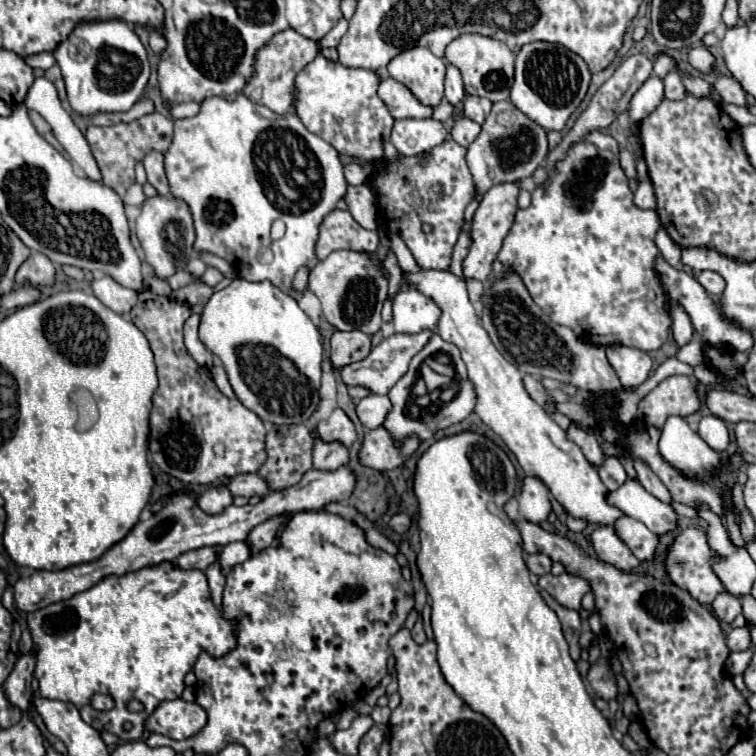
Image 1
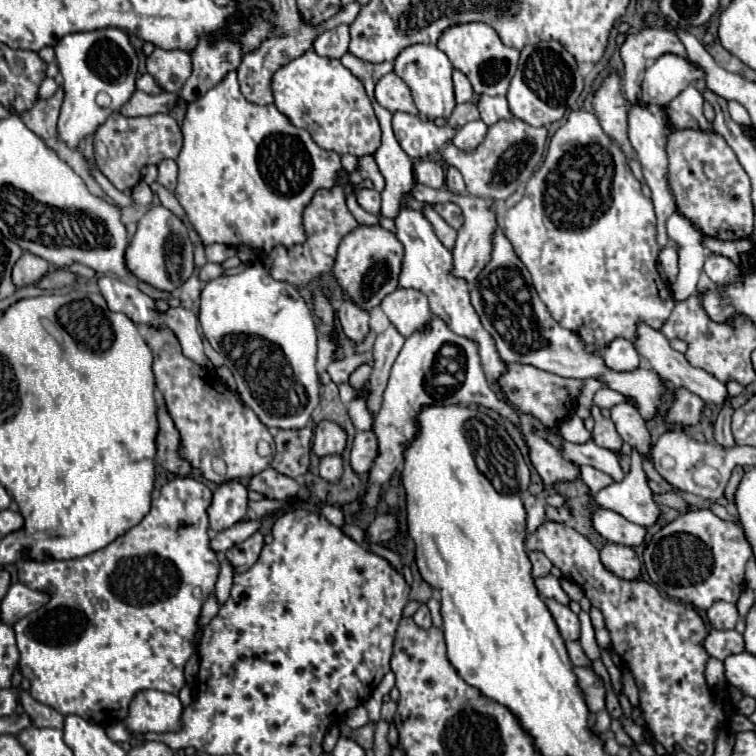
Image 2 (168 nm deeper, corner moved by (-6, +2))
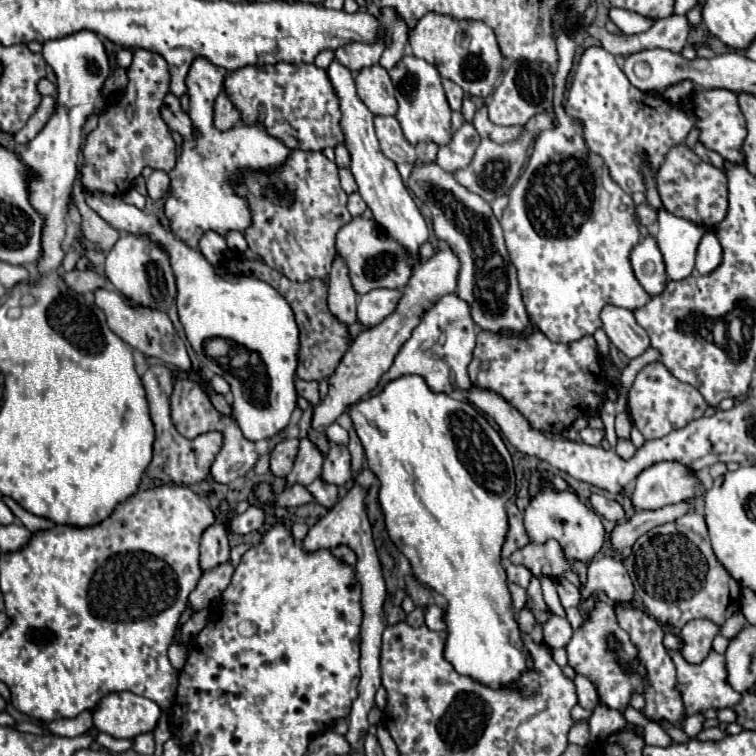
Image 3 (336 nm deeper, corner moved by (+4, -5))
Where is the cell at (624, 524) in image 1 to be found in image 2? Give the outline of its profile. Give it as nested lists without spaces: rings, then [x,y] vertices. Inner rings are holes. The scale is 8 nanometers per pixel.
[[[596,508],[592,514],[592,528],[606,540],[614,544],[624,544],[624,546],[638,546],[644,542],[646,530],[638,524],[628,522],[624,516],[606,510],[606,508]]]

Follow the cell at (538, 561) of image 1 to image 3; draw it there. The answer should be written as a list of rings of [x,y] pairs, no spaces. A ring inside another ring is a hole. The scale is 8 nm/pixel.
[[[508,565],[506,567],[506,573],[508,573],[508,581],[510,583],[516,583],[520,587],[528,587],[530,579],[532,579],[532,573],[530,569],[522,567],[522,565]]]

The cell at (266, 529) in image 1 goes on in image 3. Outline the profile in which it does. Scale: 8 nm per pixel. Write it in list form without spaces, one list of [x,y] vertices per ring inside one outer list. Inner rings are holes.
[[[230,561],[206,571],[198,583],[198,587],[190,595],[190,605],[194,611],[204,609],[212,599],[216,599],[230,583],[234,575],[234,565]]]

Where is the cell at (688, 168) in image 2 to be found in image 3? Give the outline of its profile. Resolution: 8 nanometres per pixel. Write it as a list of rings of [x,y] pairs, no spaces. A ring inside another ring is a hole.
[[[686,143],[672,147],[660,165],[658,193],[664,209],[708,229],[716,229],[728,213],[728,181],[724,171],[702,161]]]

